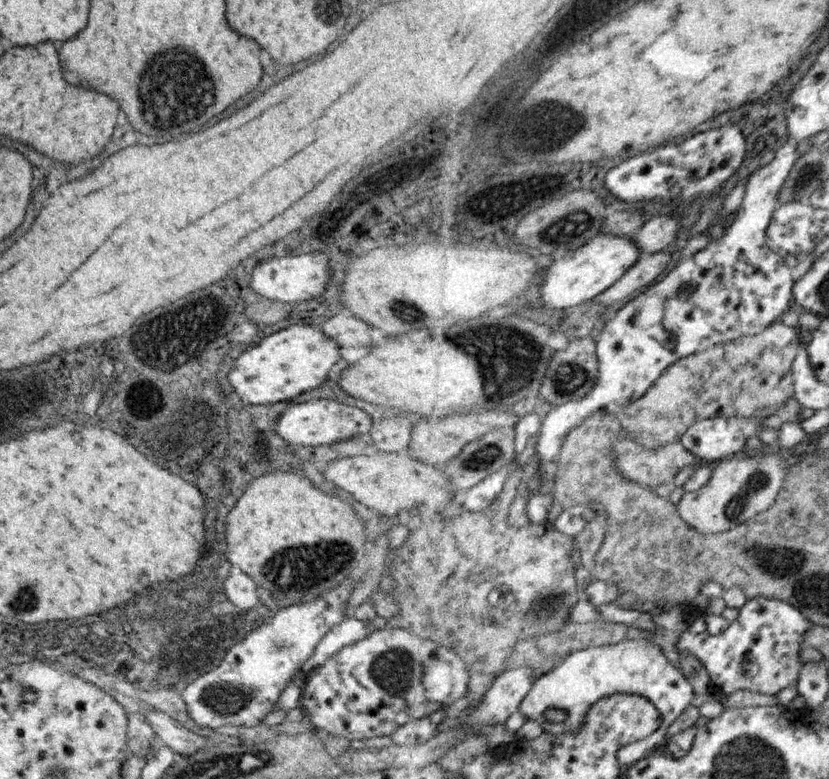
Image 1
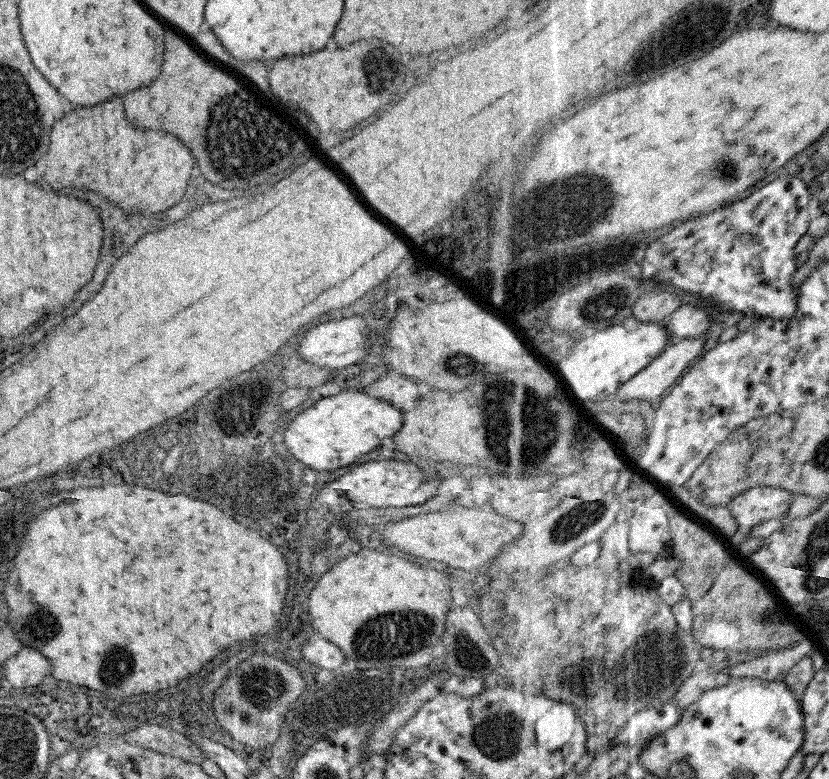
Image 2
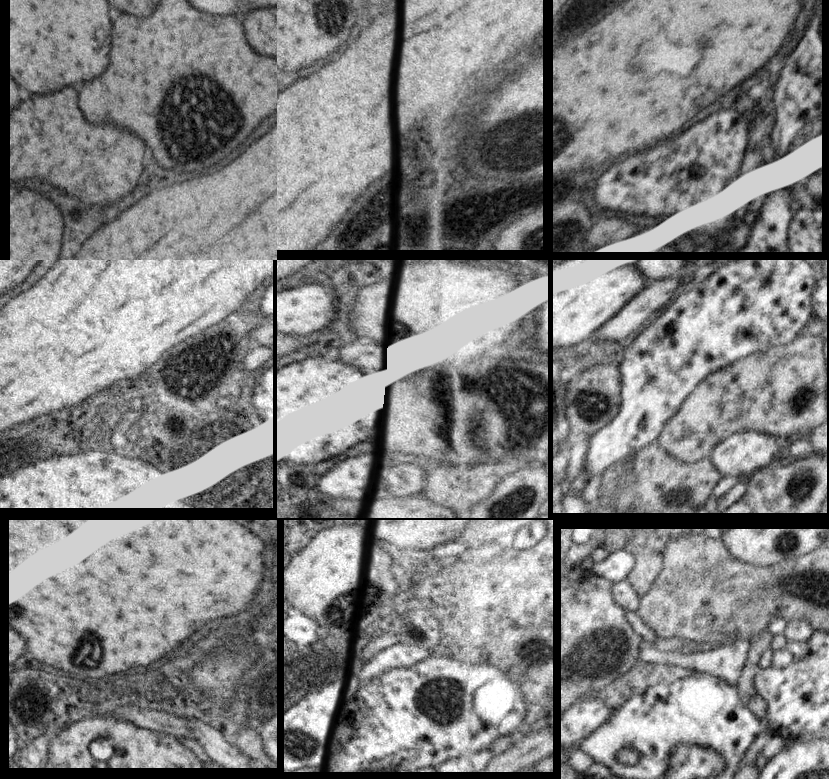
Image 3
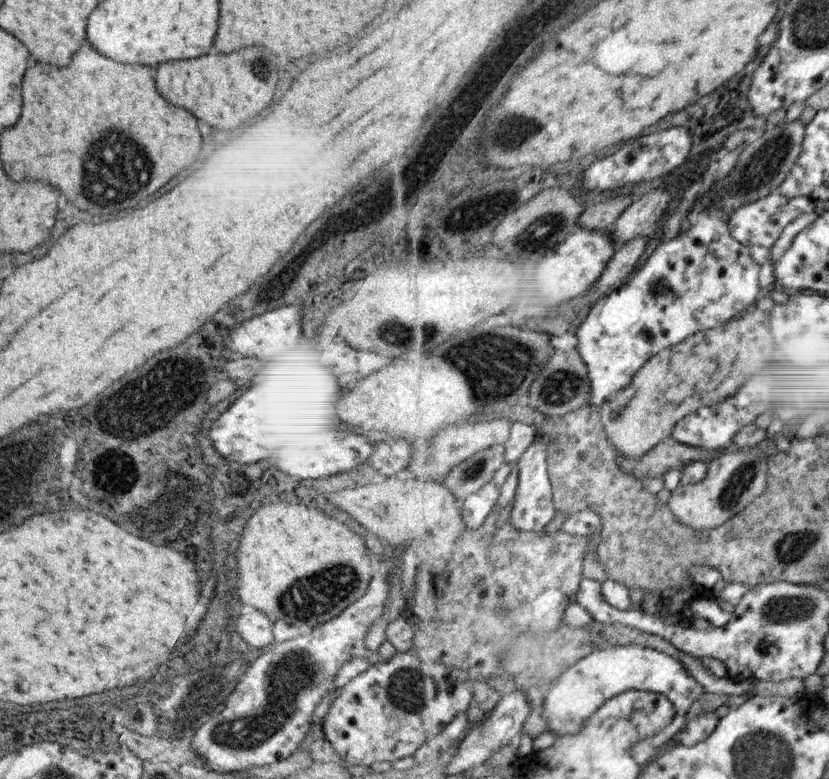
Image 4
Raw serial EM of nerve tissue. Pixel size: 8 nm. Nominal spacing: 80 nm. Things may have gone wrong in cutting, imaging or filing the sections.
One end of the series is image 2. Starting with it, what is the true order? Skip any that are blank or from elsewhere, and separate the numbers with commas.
2, 3, 1, 4

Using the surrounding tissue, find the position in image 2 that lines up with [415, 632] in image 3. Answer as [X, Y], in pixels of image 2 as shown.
[477, 662]

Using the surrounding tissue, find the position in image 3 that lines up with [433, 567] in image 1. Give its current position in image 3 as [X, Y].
[480, 600]

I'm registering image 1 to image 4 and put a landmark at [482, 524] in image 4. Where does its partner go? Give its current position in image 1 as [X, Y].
[487, 510]

